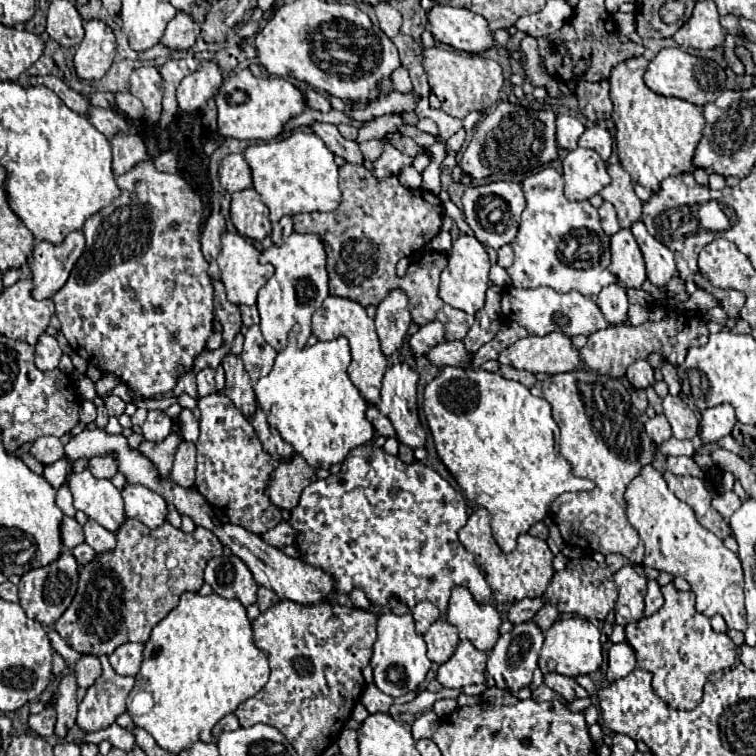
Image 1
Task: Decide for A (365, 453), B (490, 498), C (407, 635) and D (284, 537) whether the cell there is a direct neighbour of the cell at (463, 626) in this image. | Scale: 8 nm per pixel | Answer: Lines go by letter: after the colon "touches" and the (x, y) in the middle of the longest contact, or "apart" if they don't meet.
A: touches (471, 596)
B: apart
C: apart
D: apart

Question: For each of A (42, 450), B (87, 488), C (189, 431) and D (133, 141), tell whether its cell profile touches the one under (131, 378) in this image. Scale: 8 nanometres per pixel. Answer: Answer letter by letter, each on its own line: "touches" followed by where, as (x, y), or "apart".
A: apart
B: apart
C: apart
D: touches (134, 166)

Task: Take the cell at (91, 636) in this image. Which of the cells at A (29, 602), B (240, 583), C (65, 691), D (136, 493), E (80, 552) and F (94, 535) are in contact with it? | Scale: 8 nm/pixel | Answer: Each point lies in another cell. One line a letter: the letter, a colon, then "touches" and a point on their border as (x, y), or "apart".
A: touches (72, 600)
B: touches (207, 563)
C: apart
D: touches (145, 525)
E: touches (89, 562)
F: touches (110, 550)

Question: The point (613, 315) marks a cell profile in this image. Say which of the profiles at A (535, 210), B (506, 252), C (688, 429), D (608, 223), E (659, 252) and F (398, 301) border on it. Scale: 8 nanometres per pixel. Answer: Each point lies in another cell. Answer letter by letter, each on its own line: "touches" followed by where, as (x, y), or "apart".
A: touches (605, 286)
B: apart
C: apart
D: apart
E: apart
F: apart

